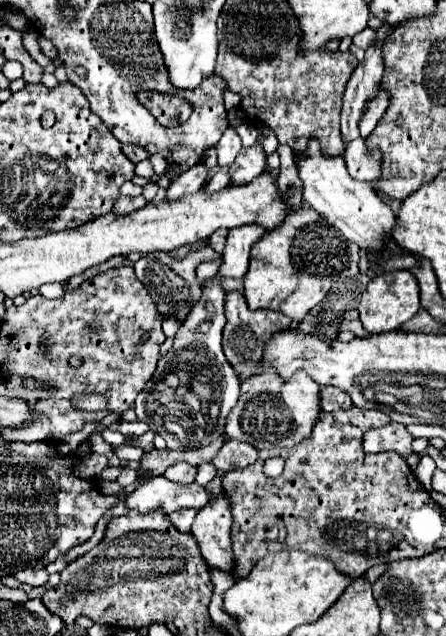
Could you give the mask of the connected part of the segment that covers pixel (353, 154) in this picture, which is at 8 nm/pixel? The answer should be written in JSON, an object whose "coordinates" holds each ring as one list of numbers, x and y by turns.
{"coordinates":[[353,140,347,150,343,152,343,158,345,158,345,164,349,168,349,174,355,178,355,180,369,180,369,182,377,182,377,178,381,178,381,150,369,150,365,146,367,140]]}

